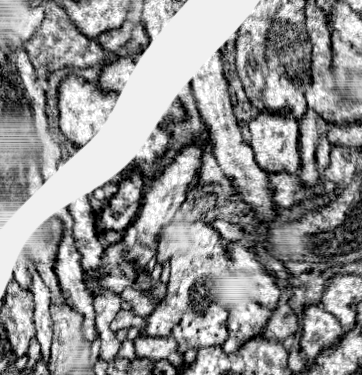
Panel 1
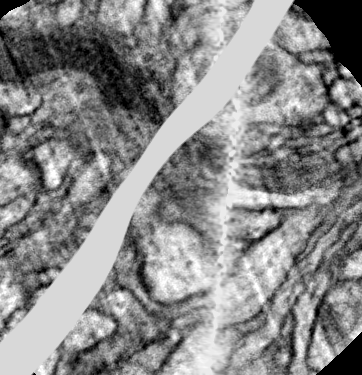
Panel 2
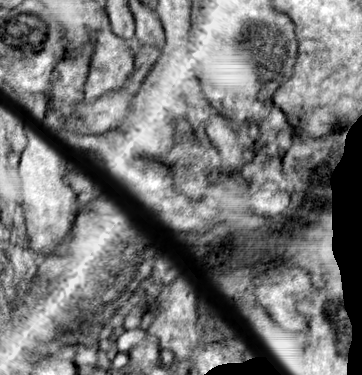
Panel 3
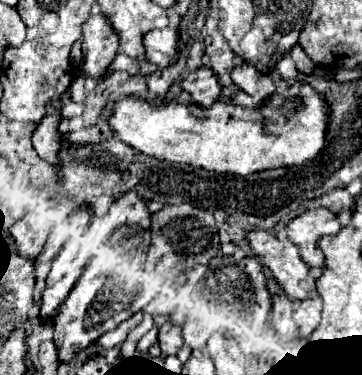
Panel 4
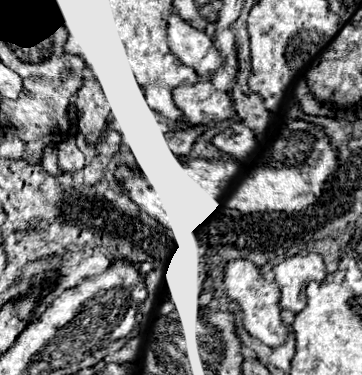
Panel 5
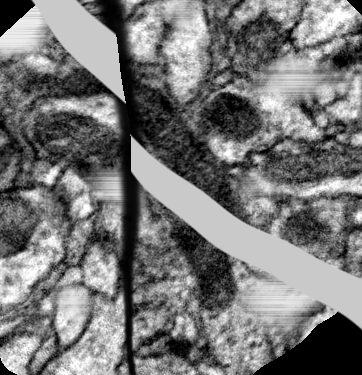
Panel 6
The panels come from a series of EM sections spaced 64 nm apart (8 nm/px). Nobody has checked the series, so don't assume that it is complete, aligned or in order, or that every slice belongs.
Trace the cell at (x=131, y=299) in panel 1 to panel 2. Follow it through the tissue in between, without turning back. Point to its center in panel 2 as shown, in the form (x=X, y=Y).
(x=330, y=145)

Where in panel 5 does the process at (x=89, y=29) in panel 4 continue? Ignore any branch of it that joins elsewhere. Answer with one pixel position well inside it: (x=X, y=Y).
(x=93, y=106)

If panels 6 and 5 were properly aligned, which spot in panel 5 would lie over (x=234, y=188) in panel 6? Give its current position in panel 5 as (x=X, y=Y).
(x=131, y=255)

